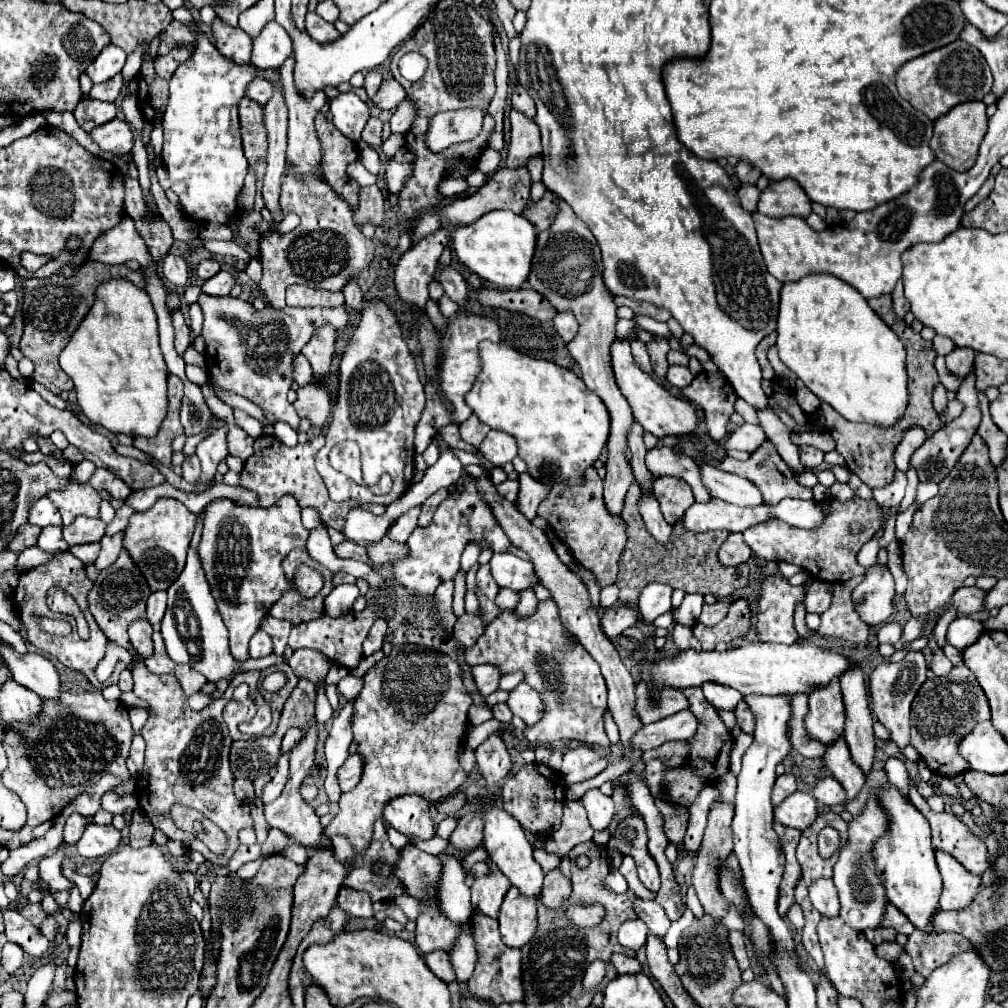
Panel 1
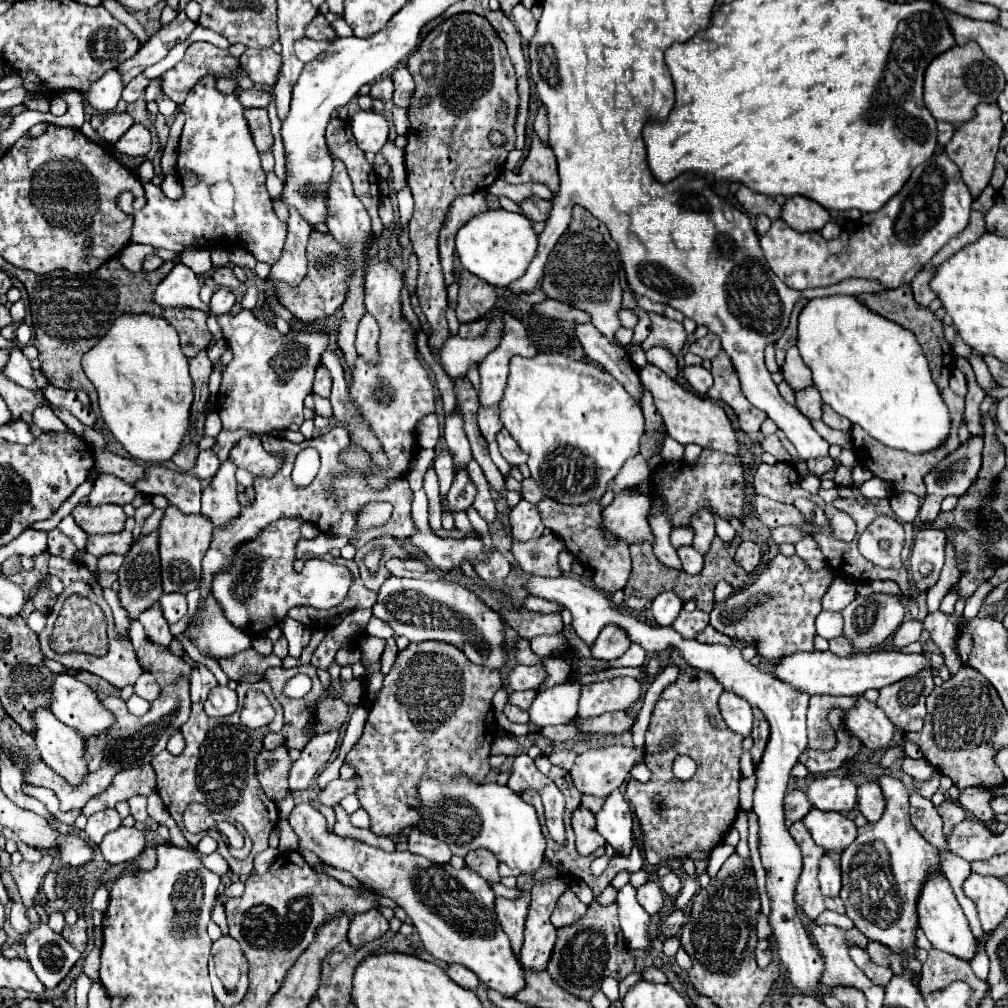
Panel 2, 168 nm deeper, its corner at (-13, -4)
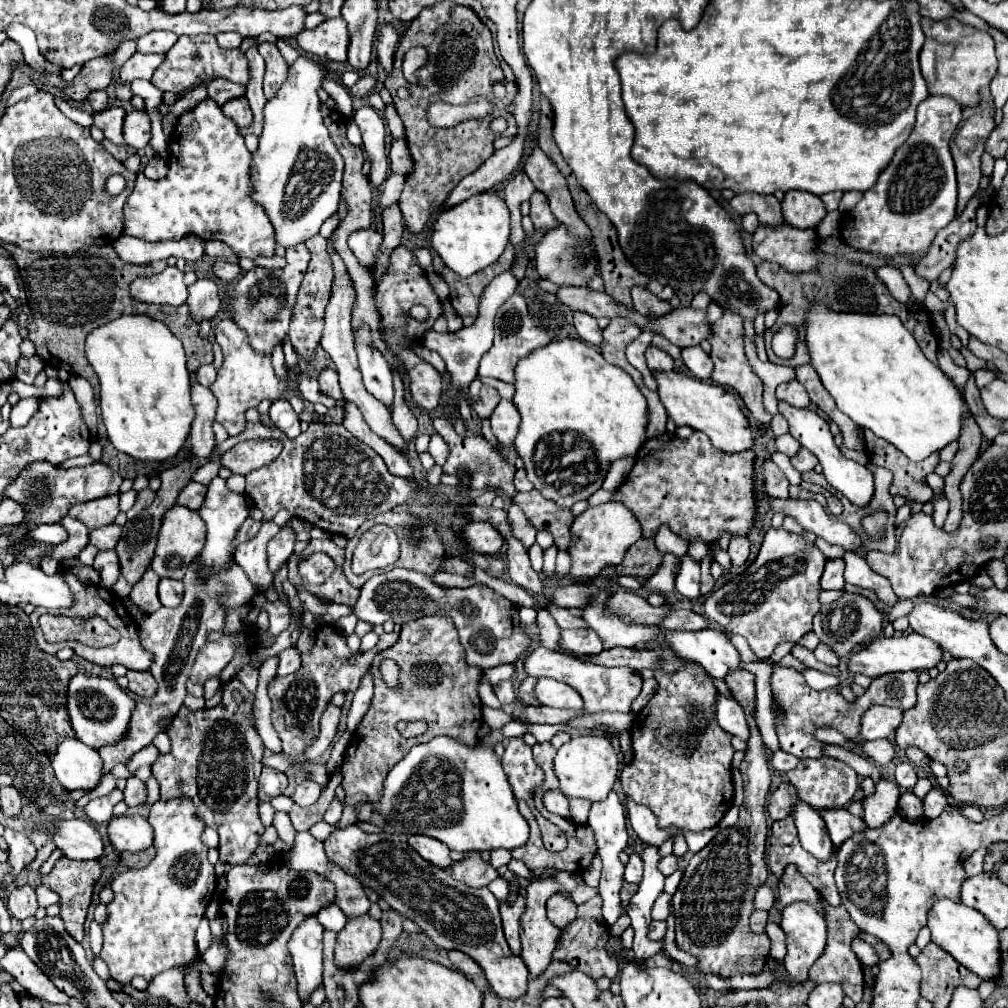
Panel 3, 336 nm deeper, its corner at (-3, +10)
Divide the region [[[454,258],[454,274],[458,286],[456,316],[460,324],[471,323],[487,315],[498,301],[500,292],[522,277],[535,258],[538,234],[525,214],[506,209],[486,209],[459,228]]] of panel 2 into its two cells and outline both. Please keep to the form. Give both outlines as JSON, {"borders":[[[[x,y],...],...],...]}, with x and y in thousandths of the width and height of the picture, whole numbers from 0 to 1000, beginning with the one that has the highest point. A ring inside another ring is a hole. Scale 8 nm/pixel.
{"borders":[[[[499,206],[482,207],[455,226],[451,240],[452,254],[459,266],[498,290],[523,269],[523,264],[531,256],[534,232],[529,227],[529,220],[521,212]]],[[[453,255],[450,256],[450,272],[454,284],[452,313],[456,321],[467,320],[483,313],[494,299],[494,286],[466,273]]]]}

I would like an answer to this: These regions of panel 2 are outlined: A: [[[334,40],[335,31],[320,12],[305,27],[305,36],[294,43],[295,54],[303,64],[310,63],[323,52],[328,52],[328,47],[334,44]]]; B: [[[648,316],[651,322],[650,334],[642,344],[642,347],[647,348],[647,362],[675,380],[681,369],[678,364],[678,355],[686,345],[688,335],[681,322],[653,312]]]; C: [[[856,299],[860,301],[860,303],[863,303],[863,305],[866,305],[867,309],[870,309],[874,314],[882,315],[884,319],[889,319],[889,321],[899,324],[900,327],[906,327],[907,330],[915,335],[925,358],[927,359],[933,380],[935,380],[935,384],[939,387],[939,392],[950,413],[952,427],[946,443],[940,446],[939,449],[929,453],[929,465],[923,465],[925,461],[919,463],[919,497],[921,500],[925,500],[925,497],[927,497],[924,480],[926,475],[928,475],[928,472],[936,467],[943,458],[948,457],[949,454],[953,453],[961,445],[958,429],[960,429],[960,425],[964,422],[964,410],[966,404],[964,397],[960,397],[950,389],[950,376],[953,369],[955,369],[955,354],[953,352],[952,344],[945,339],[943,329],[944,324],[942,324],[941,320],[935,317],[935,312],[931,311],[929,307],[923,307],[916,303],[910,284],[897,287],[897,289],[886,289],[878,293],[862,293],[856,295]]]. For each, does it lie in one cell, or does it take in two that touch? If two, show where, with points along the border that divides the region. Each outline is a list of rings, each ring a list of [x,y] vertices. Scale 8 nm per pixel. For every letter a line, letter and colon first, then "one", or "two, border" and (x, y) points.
A: two, border (304, 36), (312, 39), (330, 38), (333, 40)
B: two, border (646, 347), (660, 345), (677, 356)
C: one

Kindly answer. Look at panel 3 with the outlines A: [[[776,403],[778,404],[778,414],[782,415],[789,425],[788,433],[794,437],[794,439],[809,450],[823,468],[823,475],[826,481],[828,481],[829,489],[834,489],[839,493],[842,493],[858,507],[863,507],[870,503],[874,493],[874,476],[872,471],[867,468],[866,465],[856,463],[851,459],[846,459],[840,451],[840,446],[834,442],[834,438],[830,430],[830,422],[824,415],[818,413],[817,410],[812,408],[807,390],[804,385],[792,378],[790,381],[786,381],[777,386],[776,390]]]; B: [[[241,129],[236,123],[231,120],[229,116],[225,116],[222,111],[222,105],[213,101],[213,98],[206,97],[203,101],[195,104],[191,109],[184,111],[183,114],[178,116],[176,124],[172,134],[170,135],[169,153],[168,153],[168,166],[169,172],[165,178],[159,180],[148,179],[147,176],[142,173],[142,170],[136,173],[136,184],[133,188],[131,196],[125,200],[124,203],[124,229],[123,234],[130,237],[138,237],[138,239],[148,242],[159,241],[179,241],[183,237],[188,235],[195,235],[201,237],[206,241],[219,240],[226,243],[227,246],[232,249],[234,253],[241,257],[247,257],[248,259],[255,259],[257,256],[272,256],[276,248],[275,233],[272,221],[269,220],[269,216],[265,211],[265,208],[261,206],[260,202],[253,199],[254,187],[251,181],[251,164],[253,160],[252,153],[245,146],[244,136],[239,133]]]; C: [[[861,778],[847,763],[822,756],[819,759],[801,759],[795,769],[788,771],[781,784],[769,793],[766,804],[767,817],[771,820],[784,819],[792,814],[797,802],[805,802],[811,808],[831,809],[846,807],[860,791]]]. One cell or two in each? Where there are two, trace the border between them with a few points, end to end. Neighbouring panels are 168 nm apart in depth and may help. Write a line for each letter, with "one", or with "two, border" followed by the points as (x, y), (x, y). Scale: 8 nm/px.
A: two, border (777, 399), (782, 399), (798, 408), (811, 408)
B: one
C: two, border (784, 778), (796, 789), (796, 794), (800, 801)

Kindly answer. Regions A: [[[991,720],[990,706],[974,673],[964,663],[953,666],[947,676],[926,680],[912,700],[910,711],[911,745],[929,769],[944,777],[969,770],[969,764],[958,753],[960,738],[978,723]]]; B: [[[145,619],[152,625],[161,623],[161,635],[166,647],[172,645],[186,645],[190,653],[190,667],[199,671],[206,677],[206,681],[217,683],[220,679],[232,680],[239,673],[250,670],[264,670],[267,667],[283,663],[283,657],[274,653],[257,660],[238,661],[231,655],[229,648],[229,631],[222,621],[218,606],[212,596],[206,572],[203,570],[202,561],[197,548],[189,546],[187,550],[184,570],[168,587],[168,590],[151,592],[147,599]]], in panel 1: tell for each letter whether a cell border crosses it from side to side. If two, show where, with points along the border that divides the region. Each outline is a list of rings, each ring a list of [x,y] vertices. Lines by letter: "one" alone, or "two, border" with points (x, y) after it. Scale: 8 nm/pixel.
A: one
B: two, border (167, 590), (166, 608), (161, 622)

